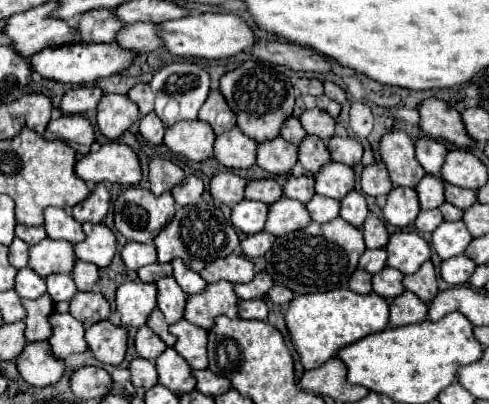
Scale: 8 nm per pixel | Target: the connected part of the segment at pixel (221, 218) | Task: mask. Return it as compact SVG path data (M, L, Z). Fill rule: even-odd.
M177 205L175 217L169 221L169 225L155 237L155 247L159 253L159 263L171 263L173 259L181 259L187 267L193 271L205 269L215 259L229 257L235 247L239 245L239 237L231 221L223 215L223 211L215 205L213 209L201 207L201 205Z

